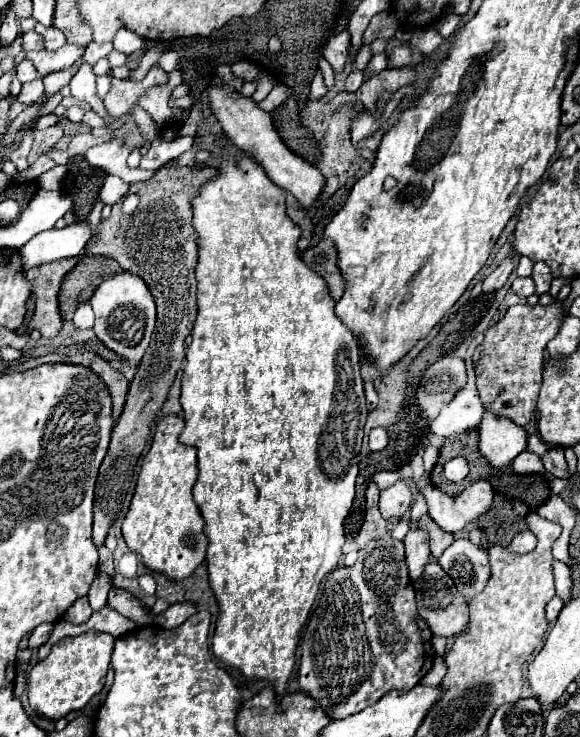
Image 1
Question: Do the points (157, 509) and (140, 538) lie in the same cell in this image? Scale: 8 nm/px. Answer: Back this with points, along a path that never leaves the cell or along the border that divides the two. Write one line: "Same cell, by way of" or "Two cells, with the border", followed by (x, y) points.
Same cell, by way of (150, 525)

